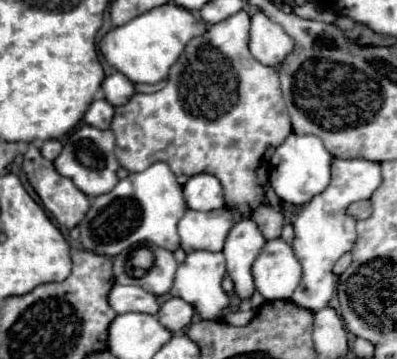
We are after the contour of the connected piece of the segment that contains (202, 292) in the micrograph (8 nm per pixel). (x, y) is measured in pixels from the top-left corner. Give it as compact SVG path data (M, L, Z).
M192 251L186 255L186 261L178 265L176 279L172 285L170 295L180 297L186 303L190 303L200 319L220 321L224 315L230 313L230 297L222 289L222 279L226 275L226 263L222 253L210 253L210 251Z

